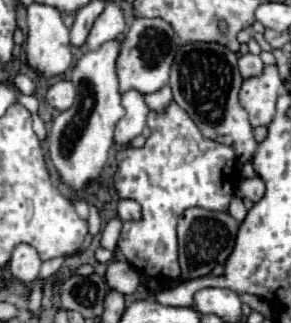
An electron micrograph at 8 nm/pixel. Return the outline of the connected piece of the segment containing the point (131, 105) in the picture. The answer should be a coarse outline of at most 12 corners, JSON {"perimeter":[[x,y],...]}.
{"perimeter":[[137,90],[123,94],[125,116],[115,124],[115,144],[141,134],[149,108]]}

